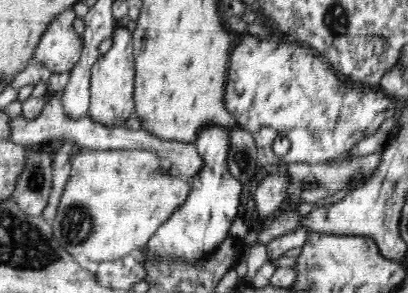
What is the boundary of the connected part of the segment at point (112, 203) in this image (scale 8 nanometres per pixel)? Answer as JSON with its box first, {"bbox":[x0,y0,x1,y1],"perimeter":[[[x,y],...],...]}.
{"bbox":[50,148,191,263],"perimeter":[[[79,148],[77,152],[71,158],[71,175],[66,183],[62,198],[60,198],[60,204],[58,204],[58,210],[56,210],[56,216],[50,220],[53,228],[53,235],[56,241],[60,243],[60,246],[69,252],[74,260],[77,258],[85,258],[90,262],[101,263],[102,261],[115,261],[124,256],[134,254],[138,252],[140,248],[147,245],[147,242],[154,236],[156,229],[164,224],[171,217],[171,214],[188,198],[191,190],[190,184],[184,182],[177,174],[170,173],[170,167],[168,162],[160,157],[156,152],[146,149],[112,149],[112,150],[93,150]]]}

